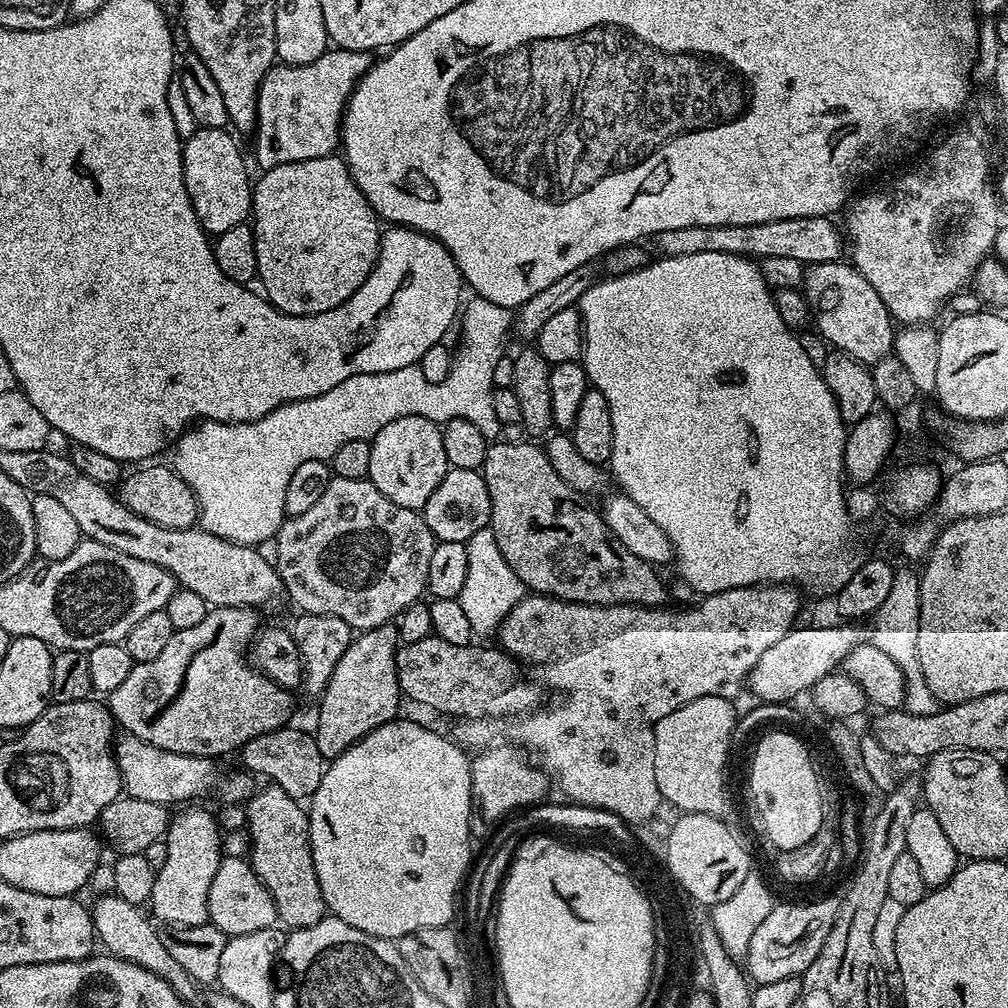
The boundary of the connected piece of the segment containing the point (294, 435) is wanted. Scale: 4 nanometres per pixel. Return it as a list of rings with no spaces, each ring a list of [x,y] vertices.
[[[471,297],[465,301],[460,312],[458,332],[462,334],[463,342],[456,354],[458,362],[447,372],[441,384],[431,384],[424,377],[420,364],[402,366],[402,370],[390,370],[382,374],[367,372],[354,374],[354,378],[346,378],[346,382],[338,382],[334,390],[326,390],[326,394],[318,394],[314,398],[306,398],[298,402],[290,402],[278,406],[270,414],[258,418],[254,422],[227,424],[217,420],[201,420],[193,423],[175,441],[171,449],[170,466],[190,486],[196,499],[198,509],[198,524],[204,531],[218,538],[226,538],[235,544],[258,546],[263,540],[271,540],[276,531],[285,522],[284,503],[286,502],[286,486],[294,470],[302,466],[302,462],[311,460],[331,461],[332,455],[346,442],[369,442],[382,430],[382,426],[390,426],[403,416],[421,416],[433,420],[438,425],[445,425],[449,420],[469,420],[482,430],[489,442],[495,441],[502,425],[494,414],[493,382],[494,369],[502,356],[505,355],[506,336],[514,326],[514,314],[509,308],[496,302],[480,297]]]

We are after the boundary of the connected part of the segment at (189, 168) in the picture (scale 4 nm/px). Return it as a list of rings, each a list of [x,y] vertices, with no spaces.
[[[197,127],[195,131],[182,144],[186,190],[194,206],[194,214],[205,232],[219,234],[249,219],[252,211],[252,184],[248,180],[244,156],[236,145],[237,137],[228,128]]]

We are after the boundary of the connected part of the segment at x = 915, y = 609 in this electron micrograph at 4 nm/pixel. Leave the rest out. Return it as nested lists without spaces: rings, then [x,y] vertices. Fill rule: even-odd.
[[[898,574],[894,578],[894,590],[890,590],[890,598],[875,612],[872,624],[870,643],[878,646],[882,654],[890,654],[904,675],[903,707],[916,716],[934,714],[938,710],[938,702],[930,688],[922,678],[922,670],[918,666],[916,651],[918,650],[918,618],[920,617],[920,577]],[[876,620],[876,621],[875,621]]]

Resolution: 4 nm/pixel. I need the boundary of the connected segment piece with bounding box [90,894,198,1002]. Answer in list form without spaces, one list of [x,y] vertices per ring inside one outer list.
[[[108,894],[97,900],[100,901],[96,905],[93,903],[90,908],[97,941],[101,945],[105,944],[108,947],[105,949],[119,960],[129,960],[132,964],[158,974],[158,978],[166,981],[183,1000],[195,1001],[197,985],[188,977],[186,970],[182,970],[182,966],[170,958],[170,950],[166,950],[163,935],[159,931],[156,933],[157,925],[147,915],[144,917],[137,905],[126,902],[120,896]]]

